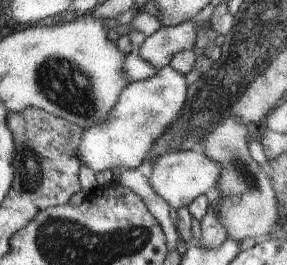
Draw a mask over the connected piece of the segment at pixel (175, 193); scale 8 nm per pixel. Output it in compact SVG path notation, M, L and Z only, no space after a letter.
M202 150L169 151L168 154L153 160L151 165L152 172L148 176L148 184L175 209L187 207L200 195L210 195L222 174L222 166L210 160L210 156L206 156Z

